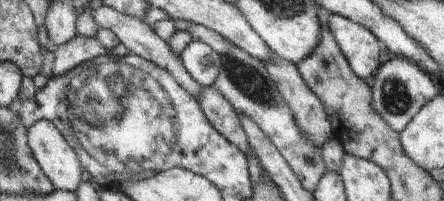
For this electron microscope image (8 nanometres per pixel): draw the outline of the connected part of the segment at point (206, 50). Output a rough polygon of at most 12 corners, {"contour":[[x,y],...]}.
{"contour":[[192,41],[179,60],[193,80],[213,86],[220,55],[204,42]]}

